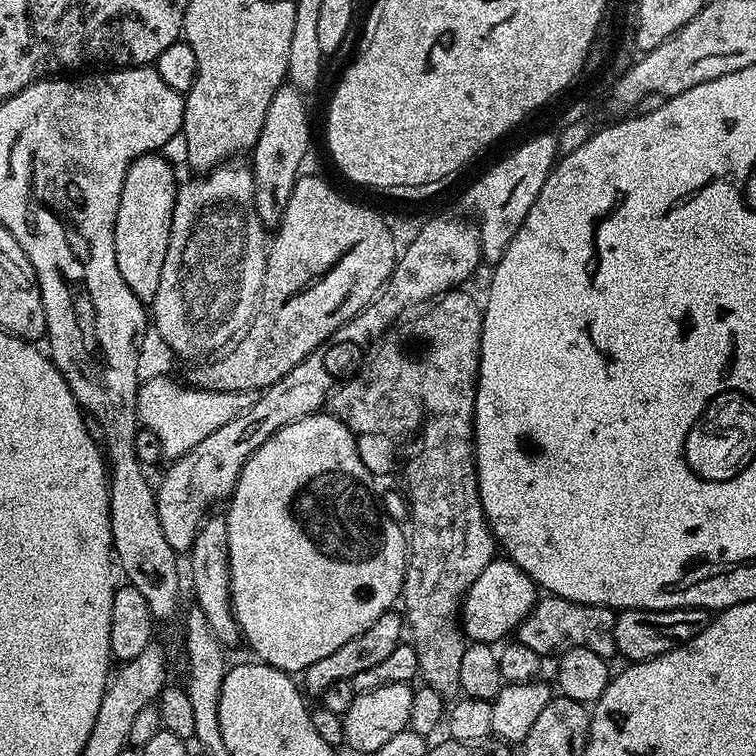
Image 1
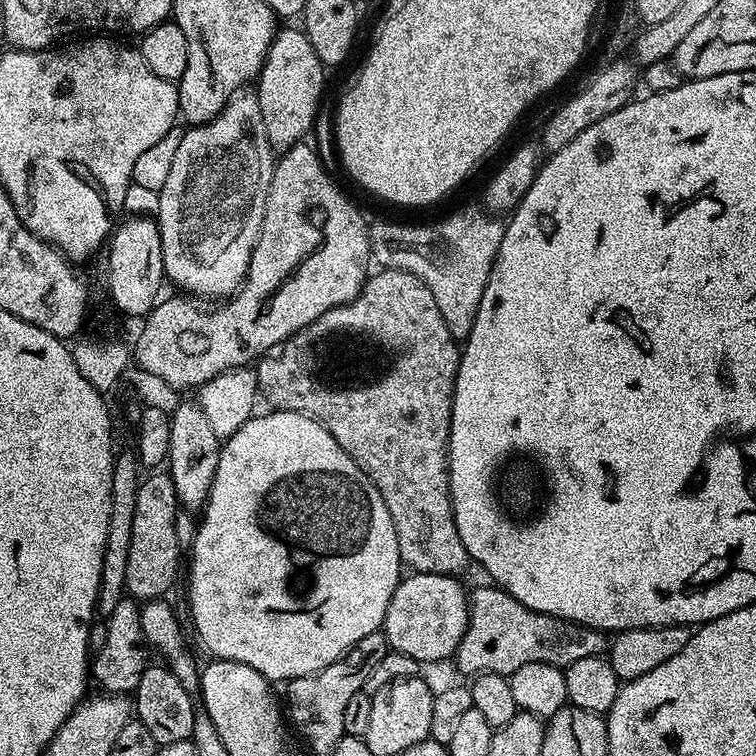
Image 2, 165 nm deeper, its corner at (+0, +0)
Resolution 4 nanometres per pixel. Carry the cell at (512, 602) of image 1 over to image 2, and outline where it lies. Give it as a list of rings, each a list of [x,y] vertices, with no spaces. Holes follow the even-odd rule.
[[[412,572],[401,579],[386,610],[384,637],[393,652],[414,658],[420,665],[426,662],[452,660],[466,634],[469,593],[455,575],[443,576],[429,572]]]

